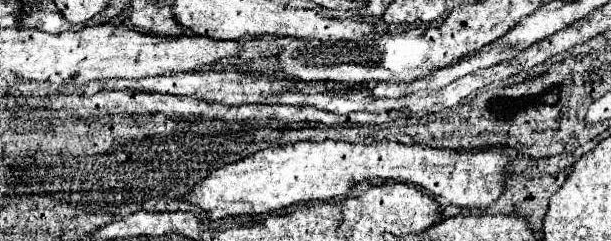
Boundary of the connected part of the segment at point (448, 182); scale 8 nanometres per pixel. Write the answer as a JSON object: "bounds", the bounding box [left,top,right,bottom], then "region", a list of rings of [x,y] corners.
{"bounds":[183,142,511,214],"region":[[[295,142],[265,148],[245,160],[231,162],[209,172],[207,178],[183,198],[209,214],[271,214],[299,202],[347,198],[365,180],[399,180],[421,186],[449,204],[461,208],[485,208],[505,188],[505,168],[511,158],[501,152],[455,152],[435,150],[423,144],[349,144],[349,142]]]}

